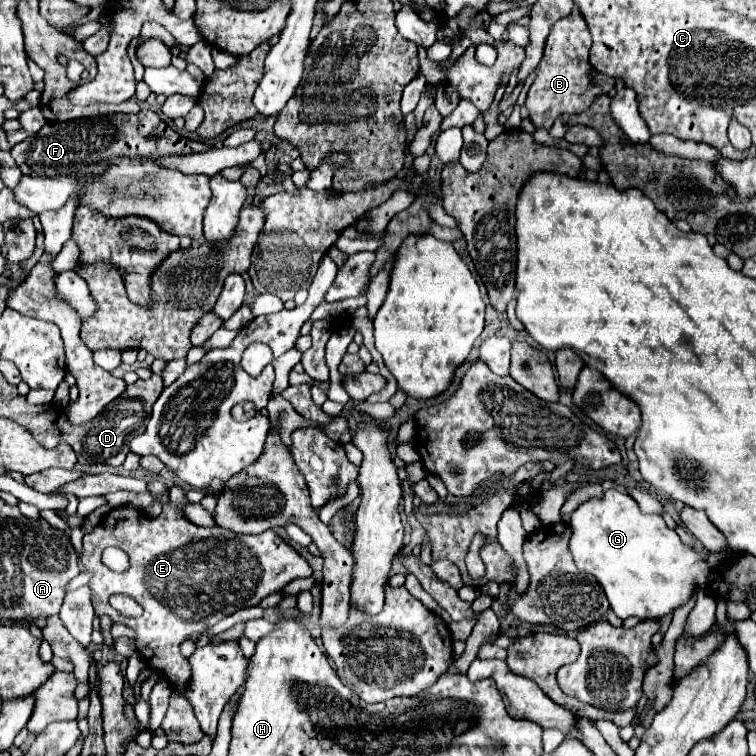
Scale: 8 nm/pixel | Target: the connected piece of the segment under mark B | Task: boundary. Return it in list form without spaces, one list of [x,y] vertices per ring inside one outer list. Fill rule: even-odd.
[[[573,10],[567,18],[559,20],[551,28],[539,63],[539,74],[531,84],[525,100],[525,106],[531,114],[531,122],[537,128],[551,128],[561,114],[585,112],[599,94],[609,92],[613,88],[615,82],[609,76],[603,76],[591,68],[589,48],[591,36],[581,12]]]

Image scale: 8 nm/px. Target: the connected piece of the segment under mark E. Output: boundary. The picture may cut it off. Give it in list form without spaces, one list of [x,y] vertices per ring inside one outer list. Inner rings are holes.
[[[181,486],[171,488],[171,498],[167,504],[163,504],[163,512],[159,518],[149,518],[141,510],[133,506],[125,508],[113,508],[109,518],[95,528],[91,534],[83,536],[83,566],[87,570],[93,570],[93,580],[89,582],[91,588],[91,600],[95,606],[95,612],[99,616],[107,614],[113,622],[125,624],[135,632],[135,646],[137,652],[149,662],[151,668],[165,672],[169,684],[177,688],[179,692],[185,690],[191,666],[187,658],[179,656],[181,642],[195,632],[203,632],[215,622],[219,622],[223,616],[233,614],[235,610],[257,606],[265,596],[281,590],[285,584],[289,584],[295,578],[311,576],[309,564],[287,544],[283,542],[273,530],[265,530],[261,534],[235,534],[225,528],[203,528],[187,520],[183,514],[183,506],[187,506],[189,500],[185,496],[185,490]],[[117,546],[129,556],[129,568],[125,572],[113,572],[101,562],[101,554],[105,548]],[[113,594],[127,594],[135,598],[143,606],[143,616],[139,618],[123,618],[119,612],[115,612],[109,604],[109,596]]]

